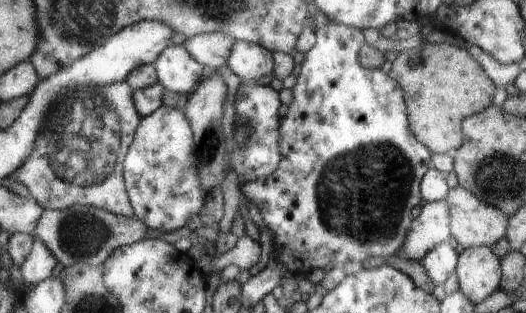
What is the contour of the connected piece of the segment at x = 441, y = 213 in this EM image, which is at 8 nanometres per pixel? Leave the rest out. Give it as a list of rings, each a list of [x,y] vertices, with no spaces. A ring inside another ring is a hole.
[[[445,199],[427,202],[410,225],[401,252],[420,262],[438,244],[448,241],[451,235],[448,202]]]

